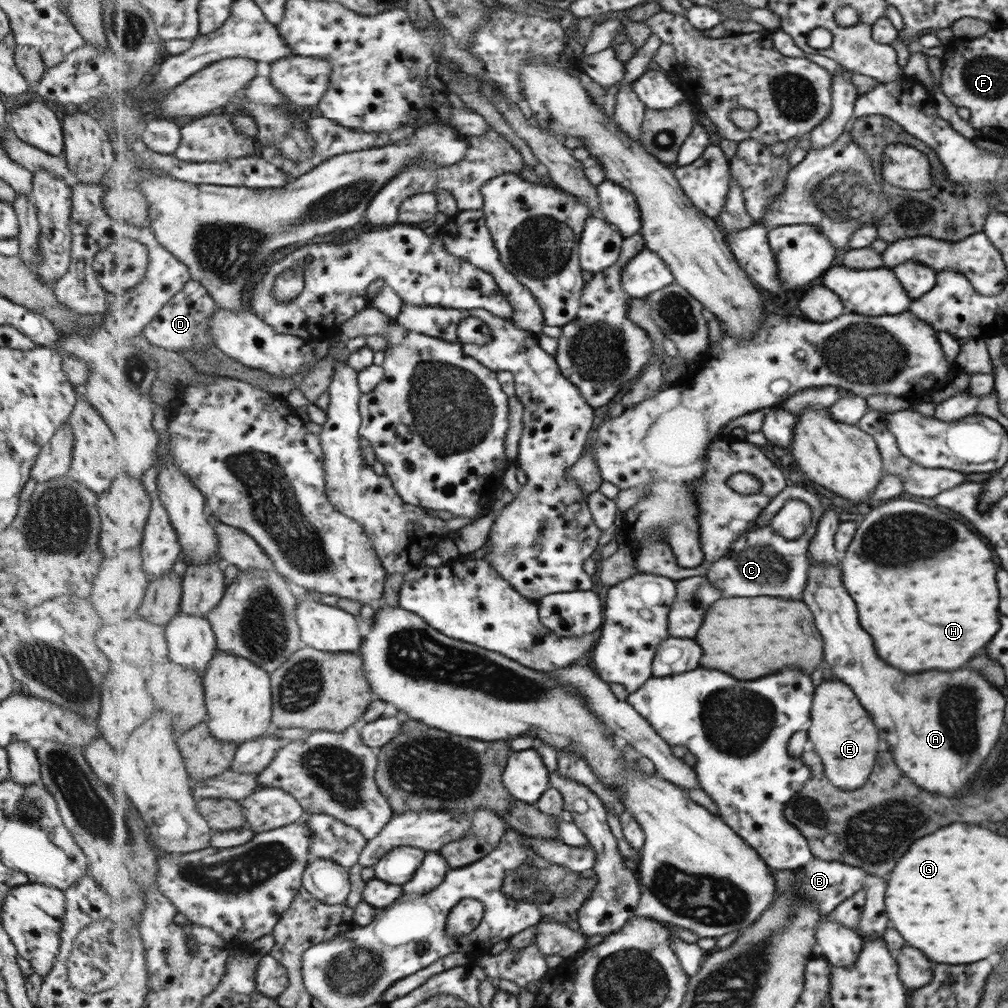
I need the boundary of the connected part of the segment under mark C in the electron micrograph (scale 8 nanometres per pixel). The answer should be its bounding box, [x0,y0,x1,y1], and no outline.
[707,485,822,601]

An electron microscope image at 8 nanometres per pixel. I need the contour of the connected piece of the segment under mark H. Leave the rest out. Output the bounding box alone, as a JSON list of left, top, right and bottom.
[840,498,999,674]

